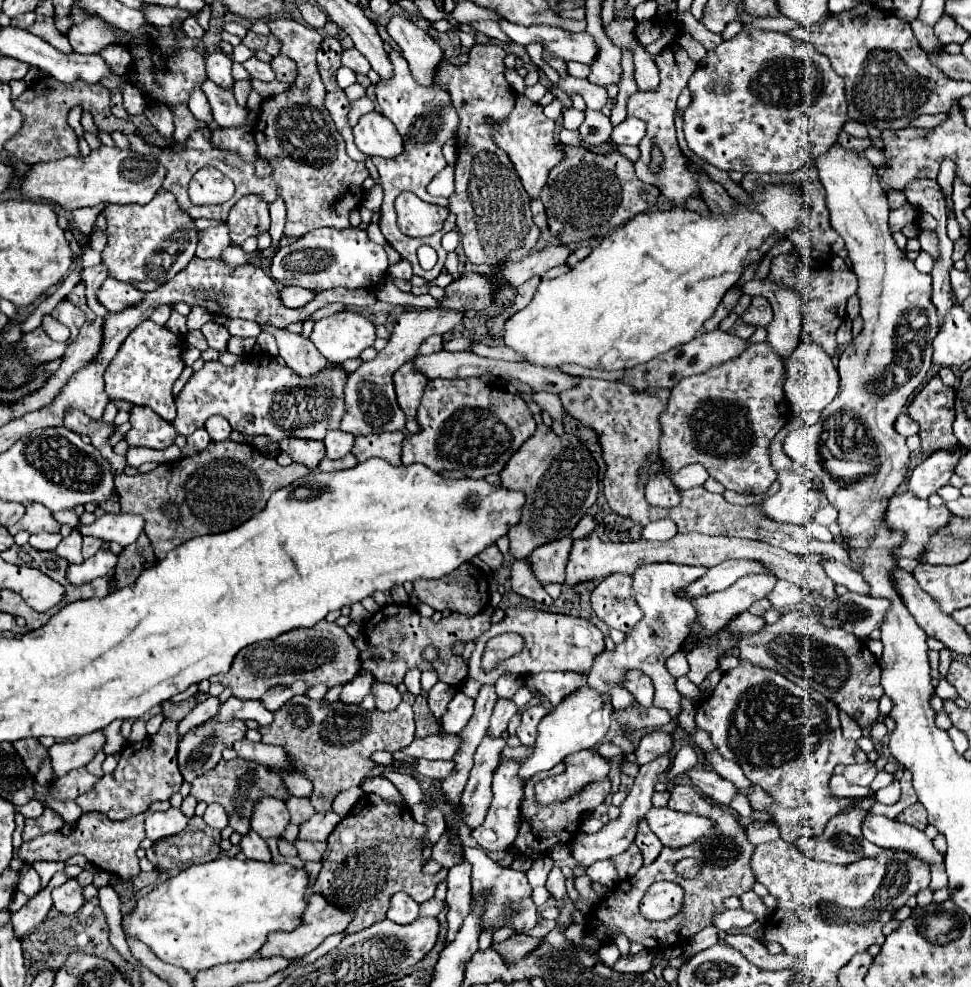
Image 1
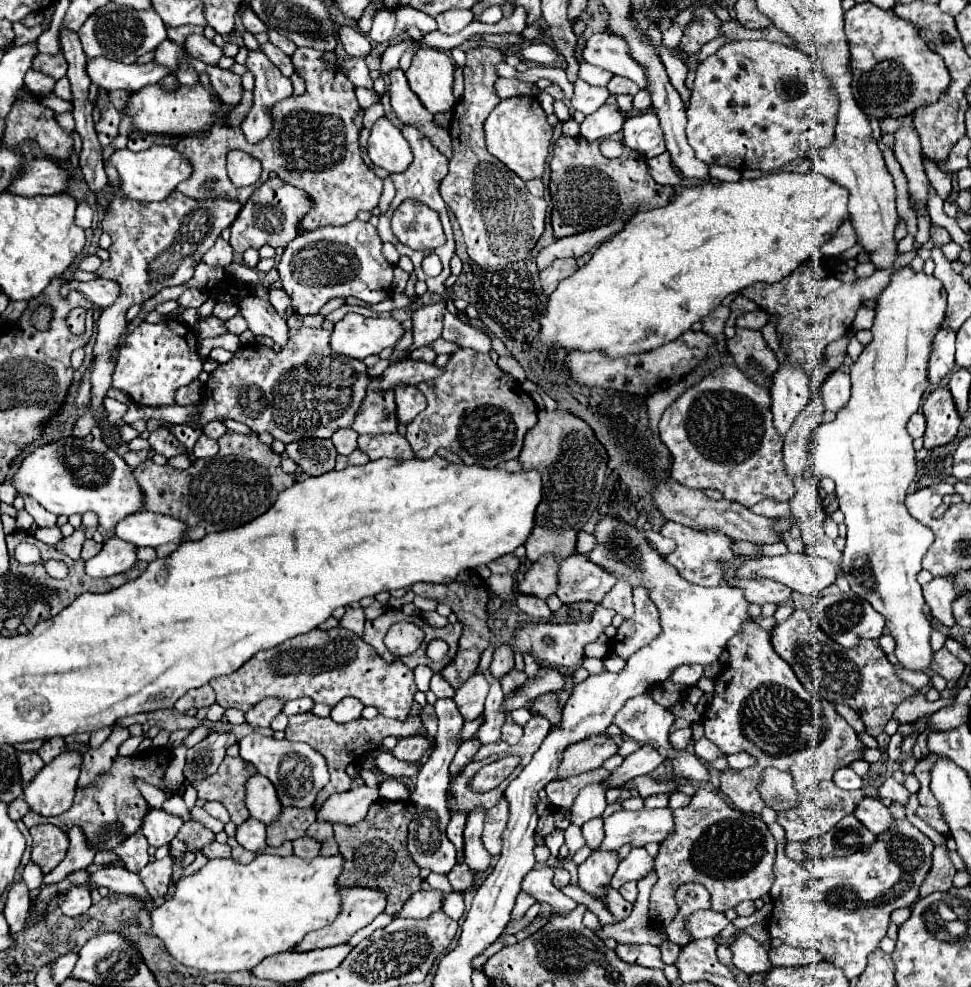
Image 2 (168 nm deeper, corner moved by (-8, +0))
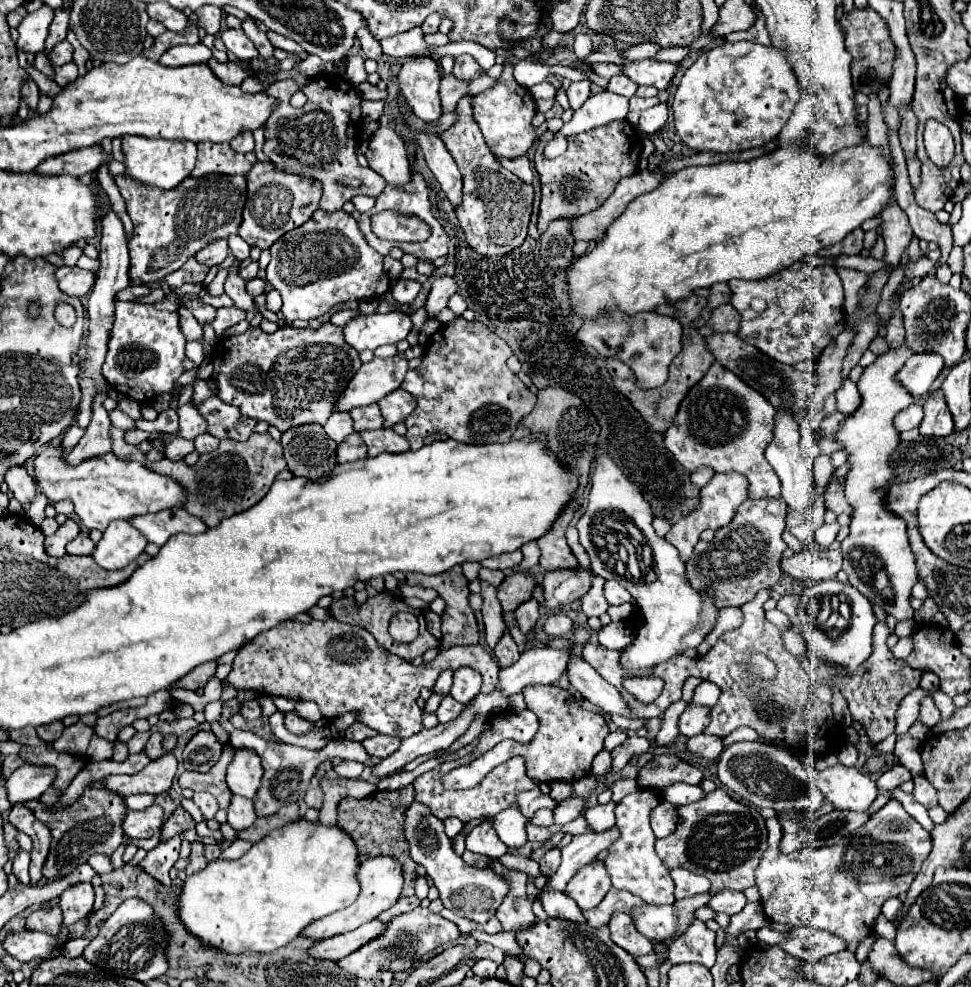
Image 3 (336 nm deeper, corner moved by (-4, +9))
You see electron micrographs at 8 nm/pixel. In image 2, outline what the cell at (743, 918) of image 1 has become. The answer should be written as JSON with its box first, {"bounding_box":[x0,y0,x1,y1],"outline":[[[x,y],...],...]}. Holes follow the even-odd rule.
{"bounding_box":[689,910,731,938],"outline":[[[701,910],[697,914],[691,914],[689,918],[689,932],[691,936],[697,938],[711,938],[717,936],[723,928],[727,928],[731,924],[731,920],[723,914],[723,912],[715,912],[715,910]]]}

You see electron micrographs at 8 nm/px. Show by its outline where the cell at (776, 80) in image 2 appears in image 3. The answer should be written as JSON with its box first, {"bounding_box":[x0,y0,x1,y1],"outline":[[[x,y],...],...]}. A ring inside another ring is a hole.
{"bounding_box":[673,41,801,153],"outline":[[[749,41],[721,43],[719,47],[703,53],[685,71],[673,99],[675,129],[681,135],[683,143],[693,151],[729,153],[729,151],[761,147],[763,143],[771,141],[781,133],[799,99],[801,99],[801,89],[797,89],[797,77],[793,77],[793,71],[785,61],[785,53],[773,47],[753,45]]]}

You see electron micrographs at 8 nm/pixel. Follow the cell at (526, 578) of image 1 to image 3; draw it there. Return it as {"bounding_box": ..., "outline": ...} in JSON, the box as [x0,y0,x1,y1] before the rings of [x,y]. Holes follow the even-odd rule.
{"bounding_box":[515,599,539,635],"outline":[[[535,599],[525,601],[515,611],[515,619],[517,619],[517,625],[519,625],[519,629],[521,629],[523,635],[529,635],[529,631],[537,623],[537,617],[539,617],[539,605],[537,605]]]}

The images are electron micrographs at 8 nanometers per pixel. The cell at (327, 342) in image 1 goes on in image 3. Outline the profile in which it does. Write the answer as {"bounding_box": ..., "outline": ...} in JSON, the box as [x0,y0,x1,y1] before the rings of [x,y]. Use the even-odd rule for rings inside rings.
{"bounding_box":[343,311,413,351],"outline":[[[395,311],[385,315],[375,313],[369,317],[359,315],[351,323],[347,323],[343,331],[345,331],[345,341],[355,351],[363,351],[363,349],[375,351],[381,345],[399,343],[409,335],[411,327],[413,327],[411,319],[405,313]]]}

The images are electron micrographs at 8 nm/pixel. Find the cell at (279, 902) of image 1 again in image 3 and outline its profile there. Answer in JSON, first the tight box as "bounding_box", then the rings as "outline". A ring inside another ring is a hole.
{"bounding_box":[179,817,361,953],"outline":[[[301,817],[291,825],[267,833],[241,859],[209,861],[203,871],[187,877],[179,895],[179,917],[205,945],[225,953],[269,953],[291,943],[309,923],[351,905],[361,891],[357,873],[359,849],[355,841],[339,825],[323,825],[321,821],[307,821]]]}

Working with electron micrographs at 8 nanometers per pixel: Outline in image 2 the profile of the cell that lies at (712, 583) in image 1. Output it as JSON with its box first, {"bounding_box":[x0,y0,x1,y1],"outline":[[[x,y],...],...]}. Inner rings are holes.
{"bounding_box":[735,554,837,596],"outline":[[[785,554],[785,556],[761,556],[761,558],[749,558],[745,560],[737,570],[735,570],[735,578],[747,578],[747,580],[759,580],[759,578],[769,578],[775,582],[781,582],[785,586],[789,586],[795,592],[807,594],[807,596],[815,596],[819,594],[823,588],[827,588],[829,584],[835,582],[837,578],[837,566],[825,562],[825,558],[817,558],[817,556],[809,556],[809,554]]]}

